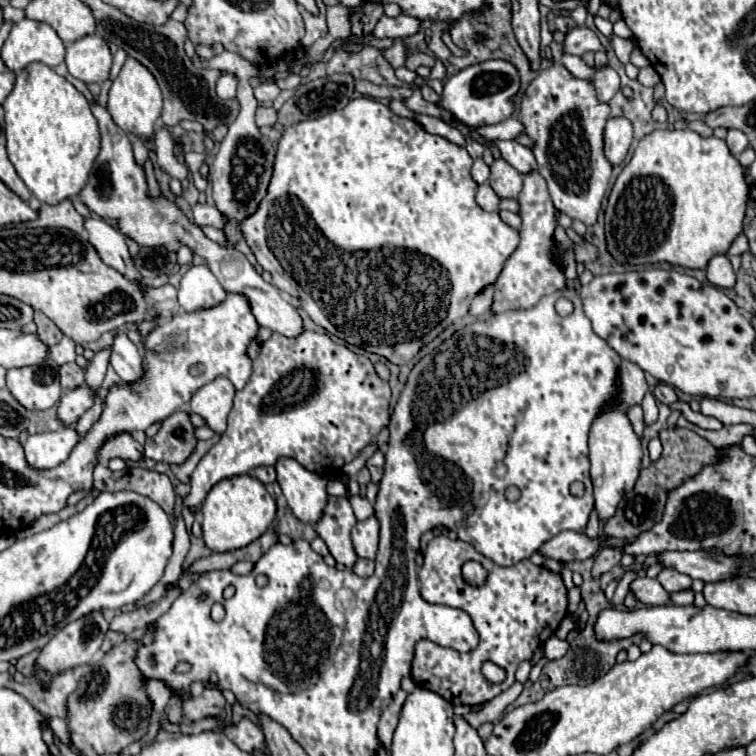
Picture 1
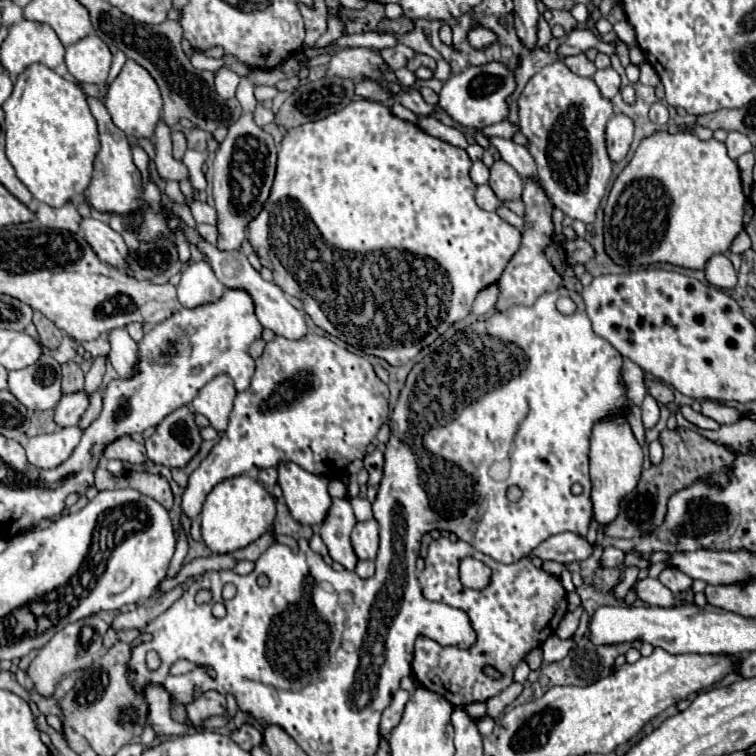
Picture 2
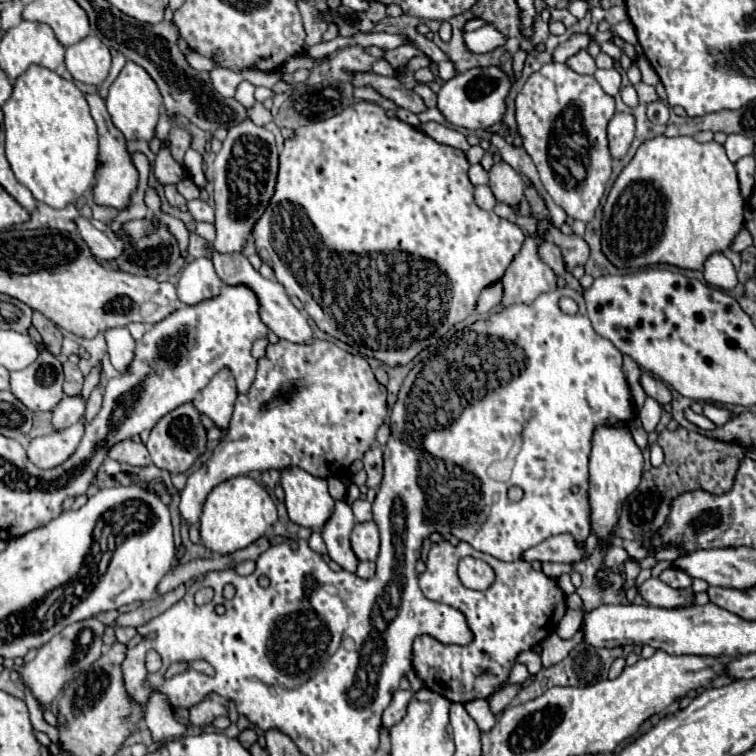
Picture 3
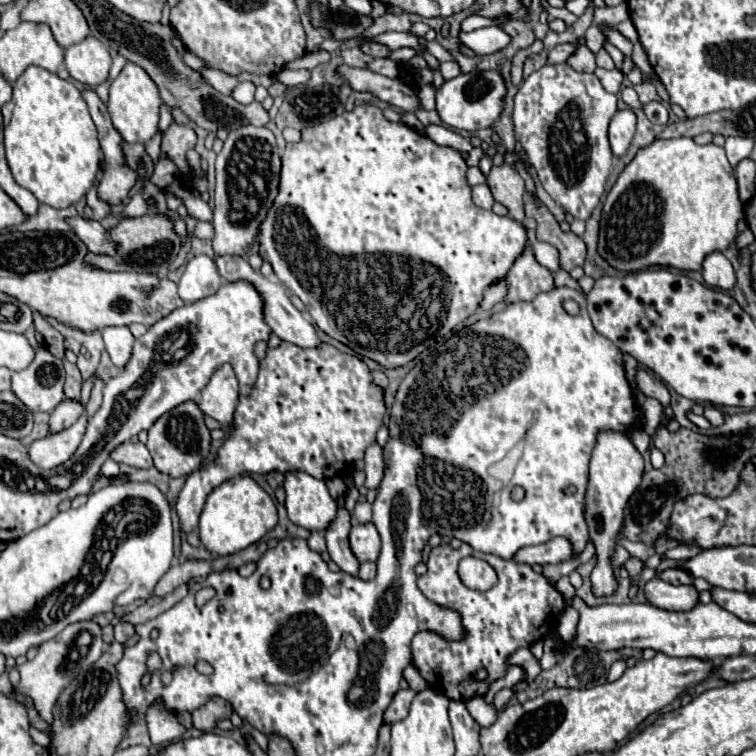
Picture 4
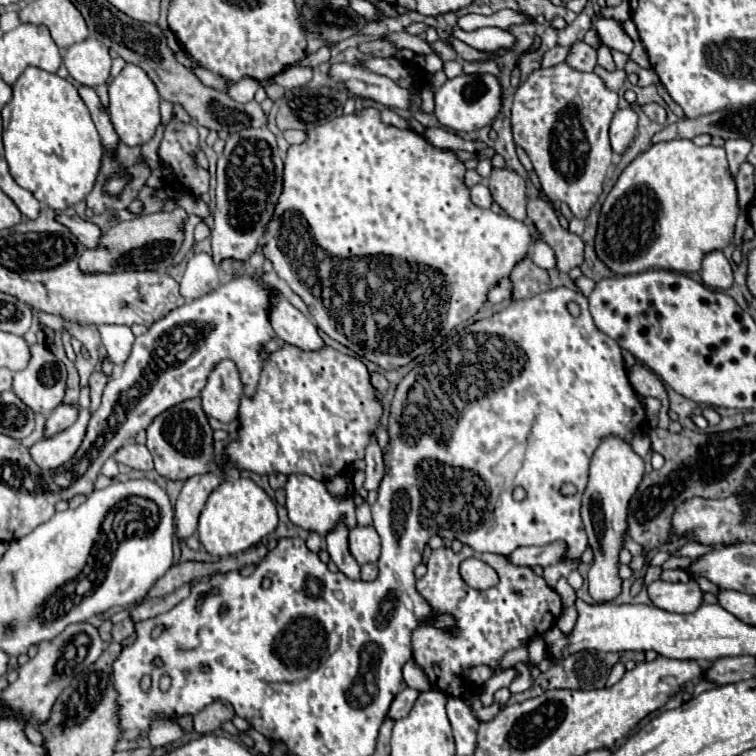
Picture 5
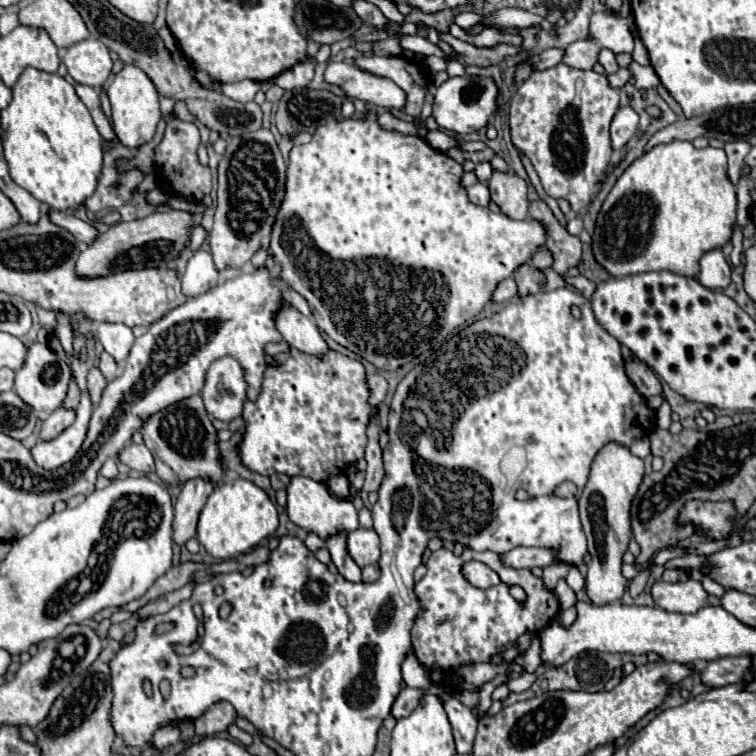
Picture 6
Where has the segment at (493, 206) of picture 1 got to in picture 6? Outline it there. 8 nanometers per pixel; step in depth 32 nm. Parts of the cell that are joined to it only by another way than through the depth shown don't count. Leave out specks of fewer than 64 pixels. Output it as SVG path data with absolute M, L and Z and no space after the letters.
M478 182L474 186L468 188L468 198L470 202L478 204L478 206L488 206L490 204L490 192L488 192L488 186L484 182Z

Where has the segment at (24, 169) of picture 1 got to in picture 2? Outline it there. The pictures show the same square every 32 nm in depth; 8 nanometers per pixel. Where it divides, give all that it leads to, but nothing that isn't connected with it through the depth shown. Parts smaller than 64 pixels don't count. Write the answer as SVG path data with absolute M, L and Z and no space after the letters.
M32 64L18 74L10 98L2 104L6 112L6 156L16 176L26 184L32 196L48 206L64 206L72 196L82 194L92 178L94 156L100 150L96 120L90 114L86 94L72 82L58 76L44 64Z

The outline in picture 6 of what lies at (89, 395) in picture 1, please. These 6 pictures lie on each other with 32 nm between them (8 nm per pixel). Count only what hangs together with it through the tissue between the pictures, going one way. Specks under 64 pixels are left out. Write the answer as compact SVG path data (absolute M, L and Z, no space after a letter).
M60 406L58 410L54 410L54 412L44 420L44 424L42 424L42 432L40 432L42 440L52 440L52 438L56 438L62 430L66 430L66 428L74 422L74 418L76 418L76 412L74 412L74 410L68 410L68 408L64 408L64 406Z

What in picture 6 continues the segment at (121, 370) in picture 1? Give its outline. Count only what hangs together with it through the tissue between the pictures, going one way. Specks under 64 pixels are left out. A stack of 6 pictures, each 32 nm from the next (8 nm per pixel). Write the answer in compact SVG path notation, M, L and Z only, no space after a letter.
M98 324L96 330L104 350L116 360L116 364L122 364L134 344L132 328L128 328L126 324Z

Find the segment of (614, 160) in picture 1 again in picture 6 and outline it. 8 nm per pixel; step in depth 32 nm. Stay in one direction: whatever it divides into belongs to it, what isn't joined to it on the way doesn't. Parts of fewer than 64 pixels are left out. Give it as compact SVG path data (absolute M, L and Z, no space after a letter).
M618 108L618 112L614 114L614 120L610 124L610 138L612 138L612 148L616 152L622 152L628 142L636 136L638 132L638 114L630 108Z

